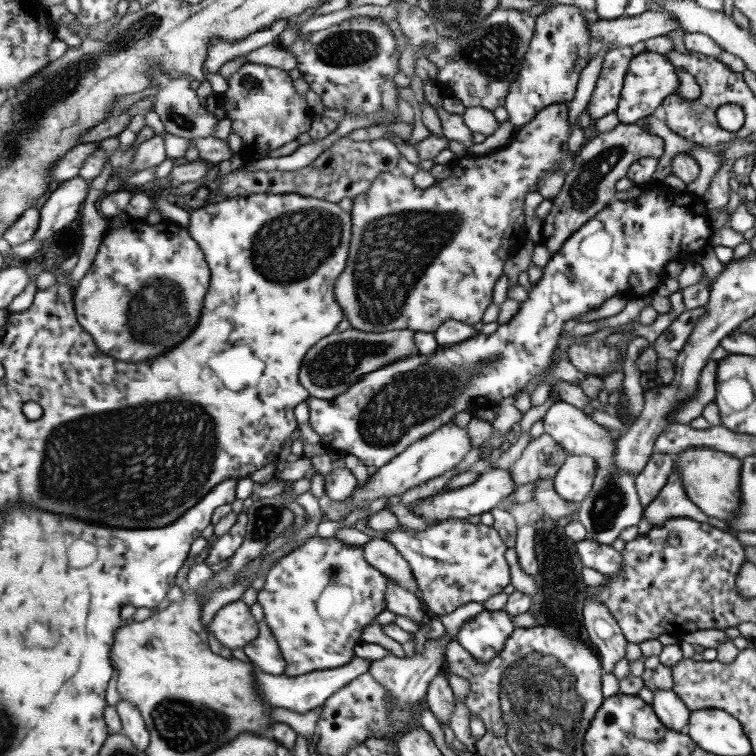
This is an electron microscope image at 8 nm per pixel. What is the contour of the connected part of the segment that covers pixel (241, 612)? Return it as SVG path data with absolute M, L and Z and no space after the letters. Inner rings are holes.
M241 598L237 602L227 604L215 622L207 628L225 648L235 650L235 648L245 648L259 636L259 624L255 616L249 610L249 604Z

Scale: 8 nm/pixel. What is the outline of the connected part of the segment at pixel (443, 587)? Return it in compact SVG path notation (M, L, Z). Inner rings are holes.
M443 520L425 532L401 526L385 534L385 540L393 542L397 550L403 552L403 558L411 562L429 614L443 616L469 602L483 604L491 596L503 592L503 586L509 584L505 544L497 528L485 524L469 524L467 520Z

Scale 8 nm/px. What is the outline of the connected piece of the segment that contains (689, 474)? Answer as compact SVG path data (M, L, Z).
M689 446L677 454L671 454L677 472L681 474L681 486L687 498L707 516L717 520L733 520L739 512L741 492L739 492L739 476L741 476L741 460L729 456L725 452L705 448L705 446Z

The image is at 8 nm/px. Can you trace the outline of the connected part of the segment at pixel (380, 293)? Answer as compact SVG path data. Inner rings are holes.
M567 104L563 106L549 106L545 110L541 110L529 124L523 124L523 128L517 128L515 138L505 146L499 148L497 152L489 154L489 156L465 156L465 158L457 158L451 164L451 178L443 180L443 182L435 182L431 188L421 190L417 186L413 186L413 180L403 176L403 174L381 174L375 184L371 184L367 194L361 194L353 200L353 214L355 214L355 238L351 242L351 268L347 268L347 272L343 272L343 280L339 280L339 288L337 288L337 298L339 304L343 306L347 320L353 328L363 330L363 332L373 332L373 334L381 334L381 332L391 332L391 330L415 330L415 332L439 332L439 328L443 324L447 324L447 320L459 320L465 322L469 326L477 324L483 320L485 310L491 306L491 302L495 302L495 286L497 282L503 278L503 266L505 262L515 256L521 246L527 242L527 228L525 228L525 216L523 216L523 206L525 206L525 196L529 192L535 192L537 186L541 184L543 174L569 174L573 168L573 154L567 150L567 138L569 138L569 124L567 124Z

